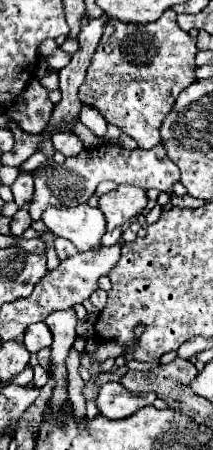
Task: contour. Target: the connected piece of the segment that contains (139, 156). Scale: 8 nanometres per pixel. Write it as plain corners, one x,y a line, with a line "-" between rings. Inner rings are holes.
102,143
100,147
94,147
94,149
100,149
96,153
90,153
90,151
82,151
78,157
68,157
64,161
64,165
48,165
44,167
40,173
36,171
34,173
34,185
36,185
36,193
34,193
34,199
30,203
30,217
32,221
40,221
42,219
42,211
46,207
76,207
76,205
82,205
86,203
98,183
110,179
110,181
116,181
116,183
124,183
124,185
136,185
136,187
142,187
142,189
150,189
150,187
156,187
160,191
172,191
174,183
180,181
180,171
178,167
170,161
170,157
166,155
166,149
162,145
156,145
152,149
134,149
134,151
126,151
118,145
112,145
112,143

